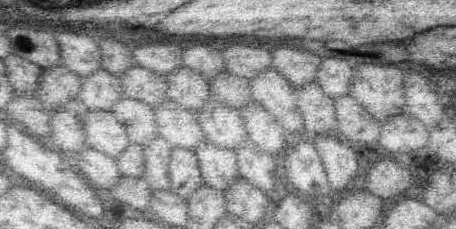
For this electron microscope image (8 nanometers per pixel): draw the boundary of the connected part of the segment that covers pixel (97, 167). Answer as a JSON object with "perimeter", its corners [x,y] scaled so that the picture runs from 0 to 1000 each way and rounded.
{"perimeter":[[[191,646],[182,664],[173,664],[169,681],[169,725],[178,742],[178,769],[191,777],[204,812],[217,821],[243,821],[257,786],[257,707],[235,681],[235,672],[217,672],[204,646]]]}

